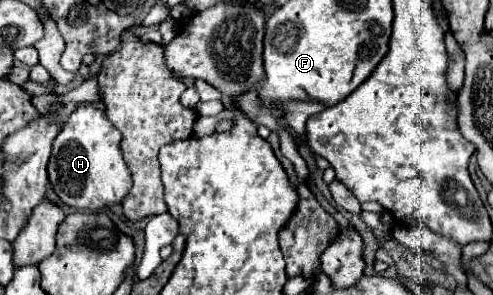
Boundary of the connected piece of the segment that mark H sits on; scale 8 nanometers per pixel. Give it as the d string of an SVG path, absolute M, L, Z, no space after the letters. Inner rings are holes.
M78 105L52 143L48 175L56 195L70 207L90 211L120 203L132 187L132 175L124 163L120 141L120 131L106 119L104 111L94 105Z

